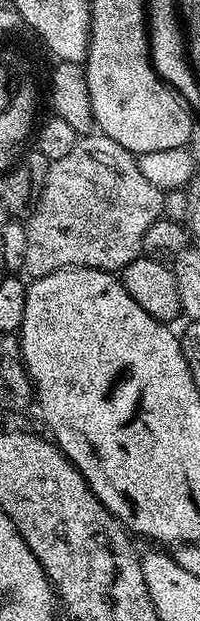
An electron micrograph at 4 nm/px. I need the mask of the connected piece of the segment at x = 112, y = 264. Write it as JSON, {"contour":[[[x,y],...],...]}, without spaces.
{"contour":[[[84,135],[77,140],[76,146],[72,148],[62,159],[51,162],[48,166],[48,174],[46,175],[46,183],[42,187],[42,195],[36,202],[32,216],[27,218],[26,225],[28,230],[24,233],[24,241],[28,246],[24,249],[24,265],[32,272],[33,278],[45,277],[59,269],[103,269],[105,271],[119,271],[125,269],[135,257],[141,256],[144,248],[144,236],[146,231],[150,231],[150,227],[158,220],[161,220],[164,212],[164,193],[139,170],[137,158],[126,152],[121,145],[114,143],[114,139],[103,135]]]}

